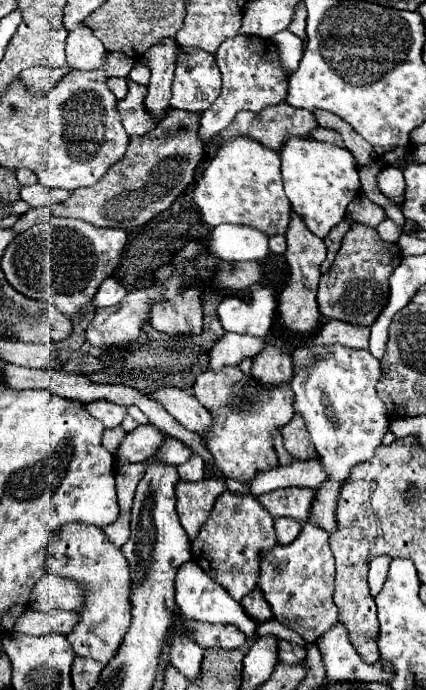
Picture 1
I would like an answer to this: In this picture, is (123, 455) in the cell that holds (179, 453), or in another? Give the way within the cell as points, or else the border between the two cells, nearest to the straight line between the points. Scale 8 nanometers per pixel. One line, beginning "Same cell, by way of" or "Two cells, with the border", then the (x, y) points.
Two cells, with the border (155, 456), (159, 453), (162, 444), (165, 442), (165, 439), (167, 437)

